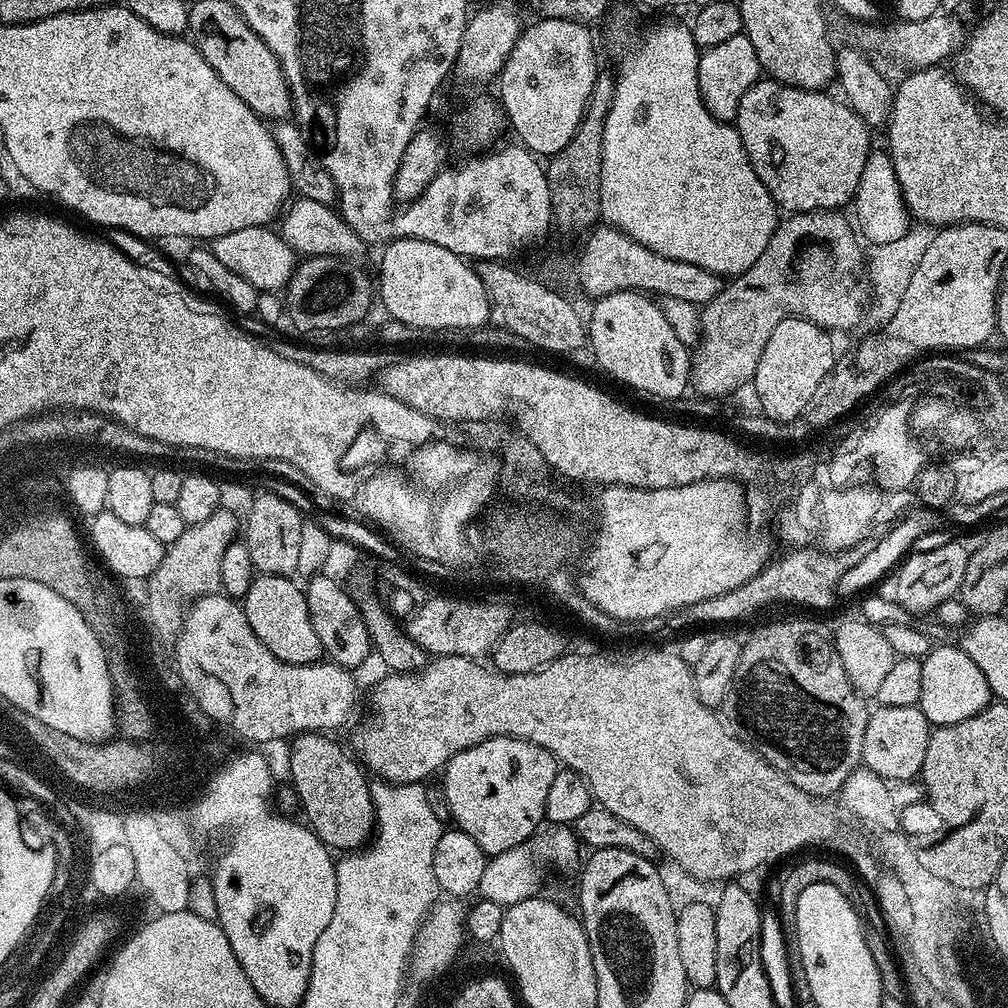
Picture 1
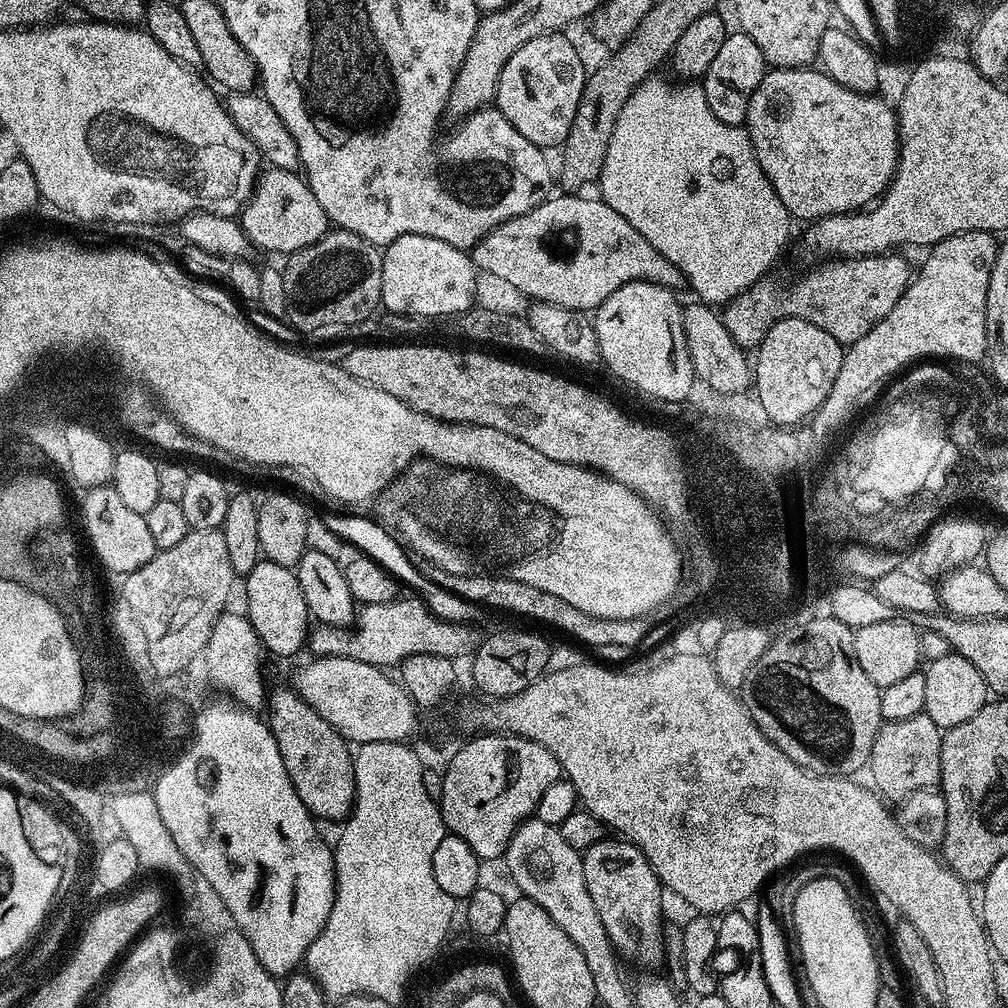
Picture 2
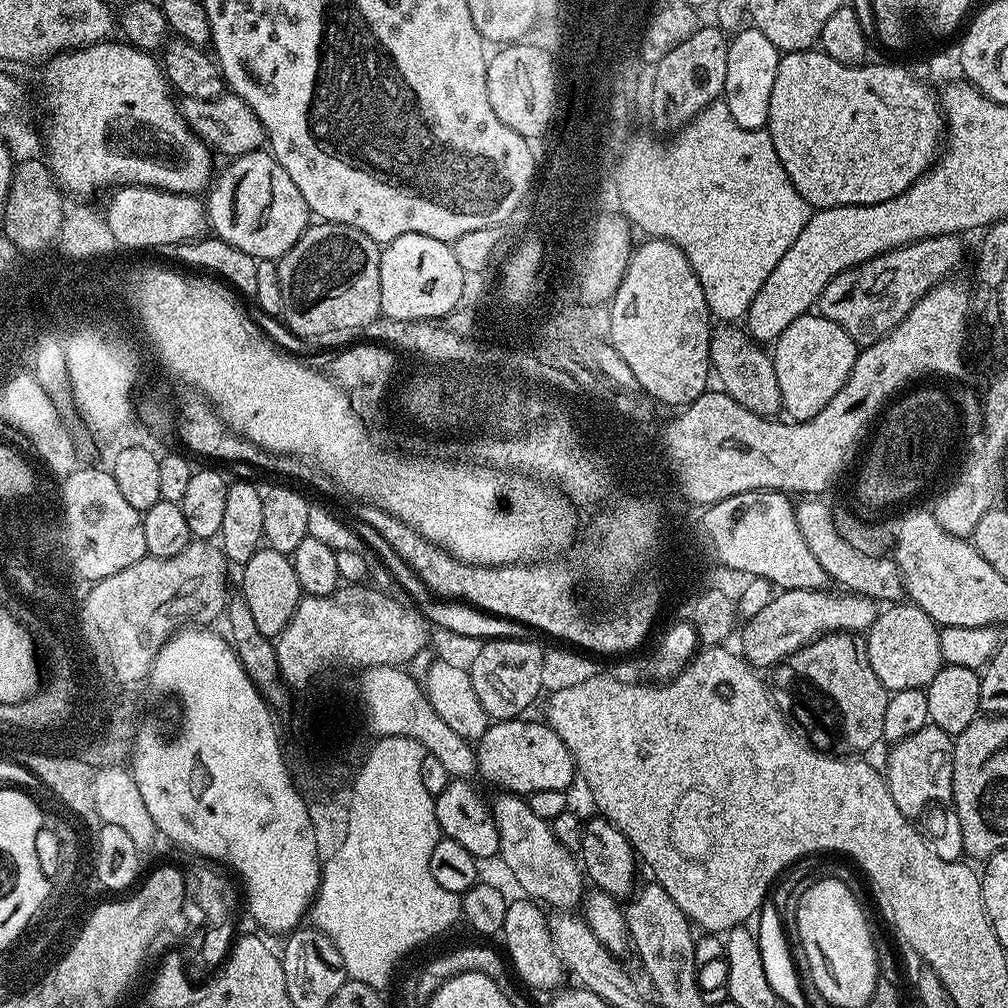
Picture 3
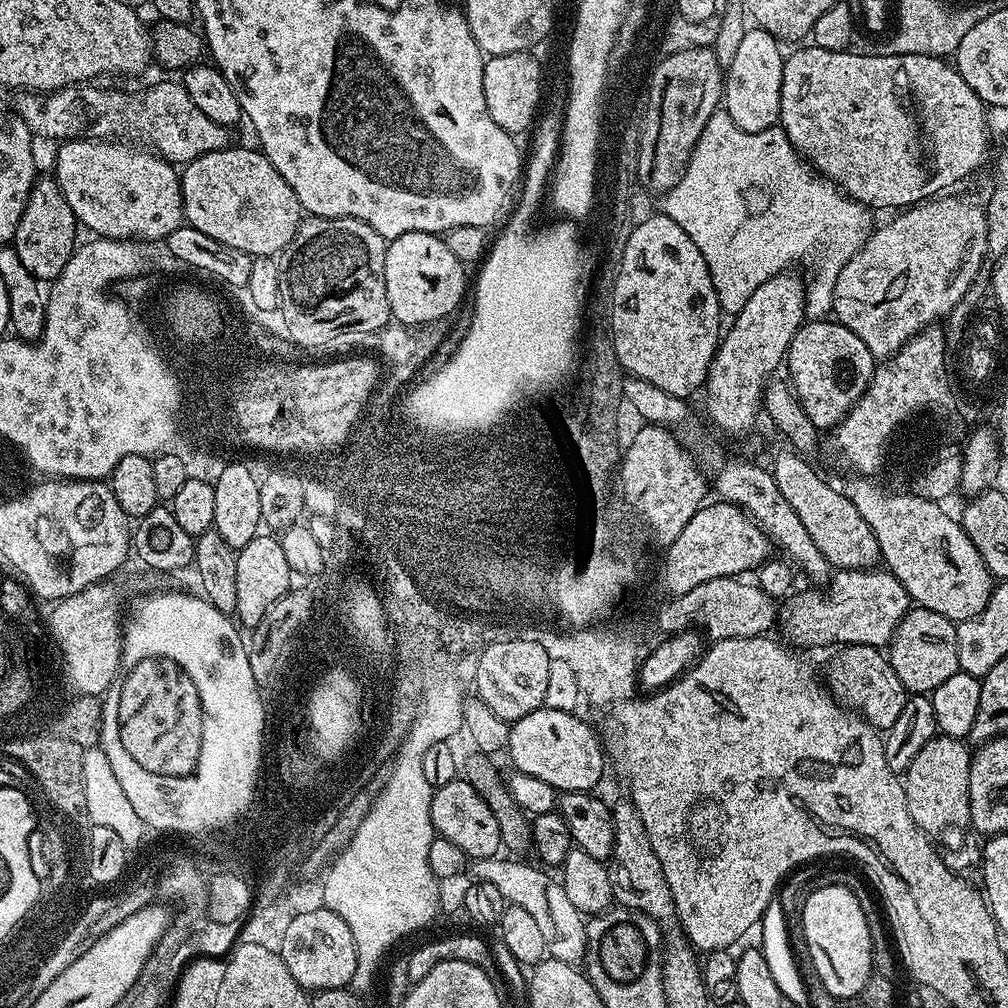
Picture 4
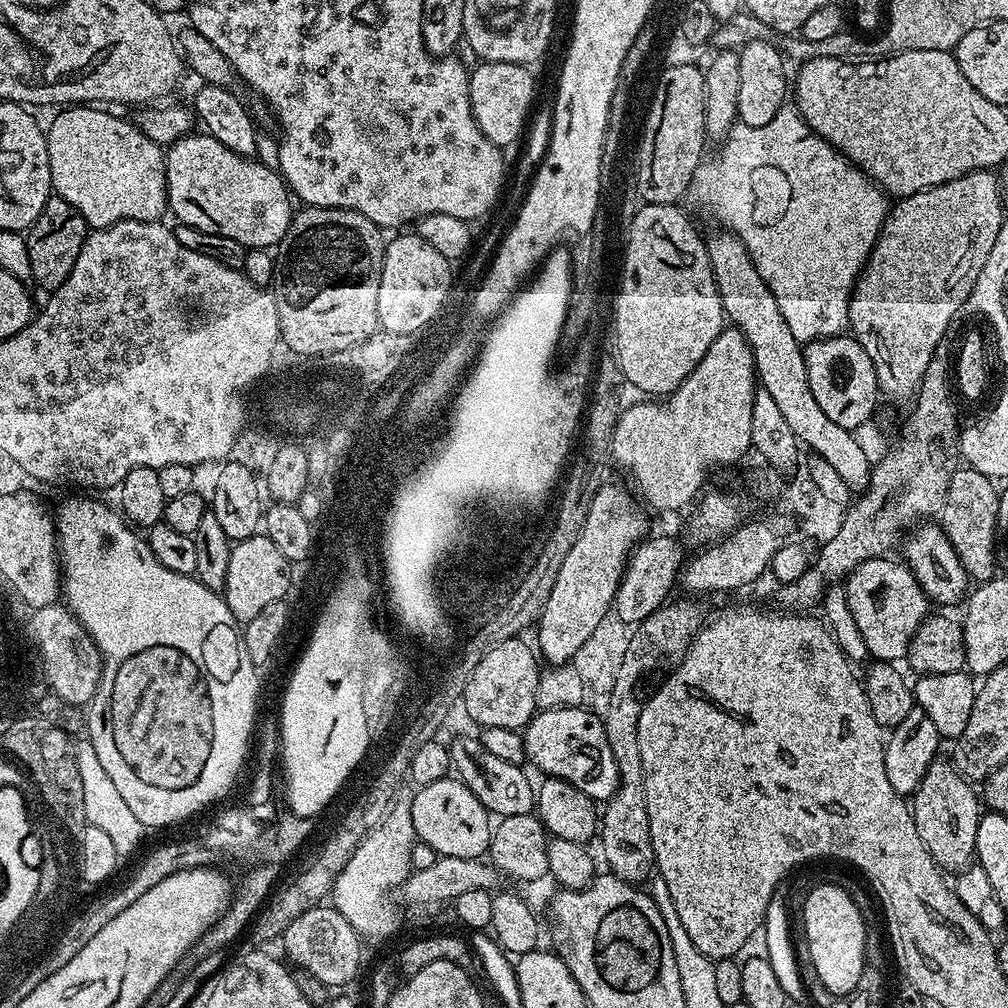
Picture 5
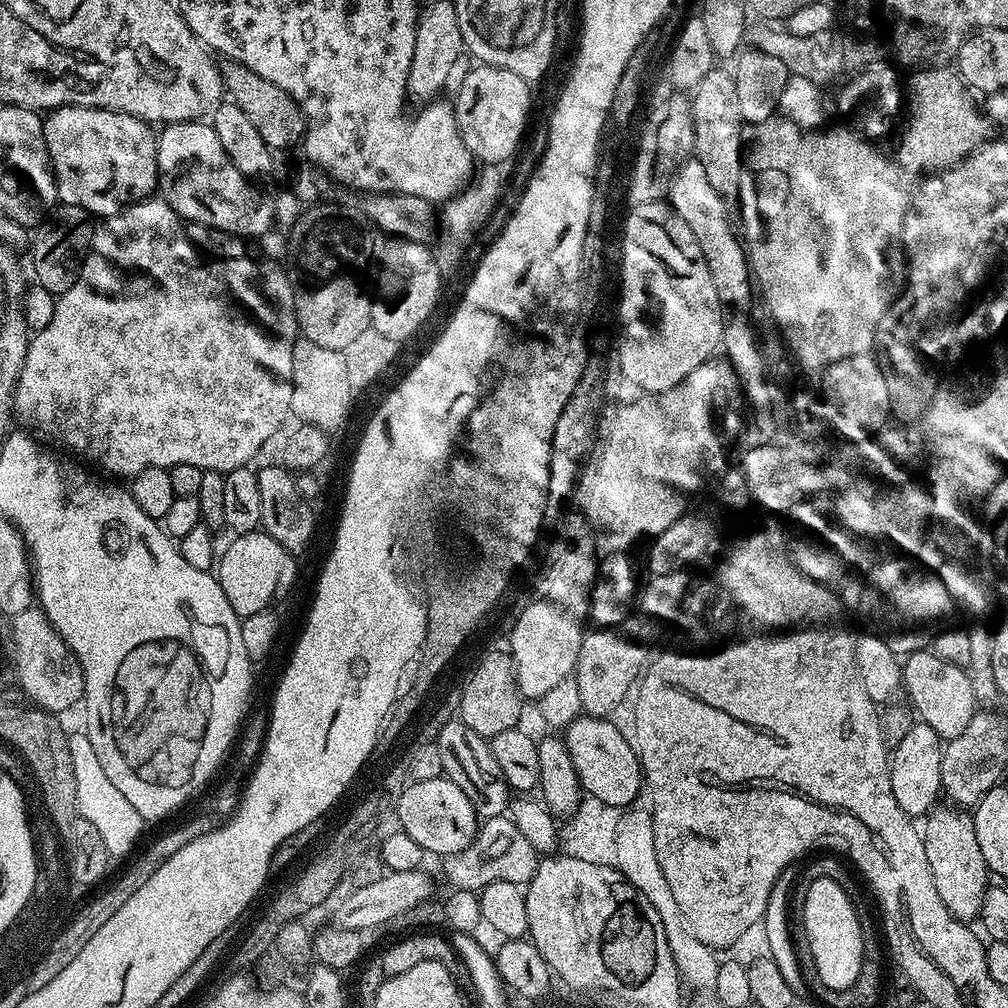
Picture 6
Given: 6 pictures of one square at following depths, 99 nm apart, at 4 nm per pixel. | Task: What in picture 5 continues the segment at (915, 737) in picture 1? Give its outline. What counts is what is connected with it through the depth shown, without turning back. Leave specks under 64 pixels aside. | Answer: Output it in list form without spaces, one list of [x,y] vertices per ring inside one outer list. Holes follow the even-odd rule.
[[[937,758],[926,770],[922,782],[910,797],[910,807],[918,838],[941,870],[960,870],[976,856],[978,822],[982,815],[982,800],[970,781],[952,762]]]

